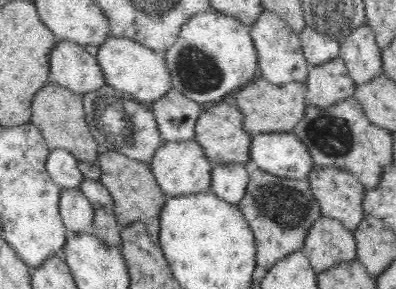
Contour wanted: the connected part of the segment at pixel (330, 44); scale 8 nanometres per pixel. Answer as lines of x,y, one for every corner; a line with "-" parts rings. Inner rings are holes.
304,26
299,37
304,56
310,67
318,66
339,56
339,43
331,36
316,31
313,27

